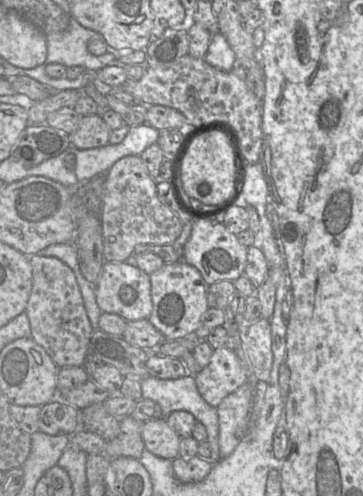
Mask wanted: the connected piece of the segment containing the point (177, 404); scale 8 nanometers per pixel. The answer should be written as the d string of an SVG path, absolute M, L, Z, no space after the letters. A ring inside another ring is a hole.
M186 374L179 379L166 380L148 375L141 380L141 389L143 399L159 404L163 418L173 411L191 413L196 421L206 428L207 442L211 450L210 463L215 464L220 460L217 411L199 394L195 376Z

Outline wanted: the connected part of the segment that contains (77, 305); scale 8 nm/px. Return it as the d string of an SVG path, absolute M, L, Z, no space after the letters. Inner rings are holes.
M29 256L32 267L32 290L25 312L29 318L31 338L51 357L60 369L82 366L89 352L93 332L83 297L71 268L56 257Z

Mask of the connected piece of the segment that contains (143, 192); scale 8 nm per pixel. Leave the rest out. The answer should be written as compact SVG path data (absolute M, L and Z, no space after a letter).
M139 155L125 156L119 159L105 174L100 221L105 262L126 262L134 255L134 249L137 245L173 243L180 236L183 227L178 215L159 199L157 181L150 176L145 163Z

